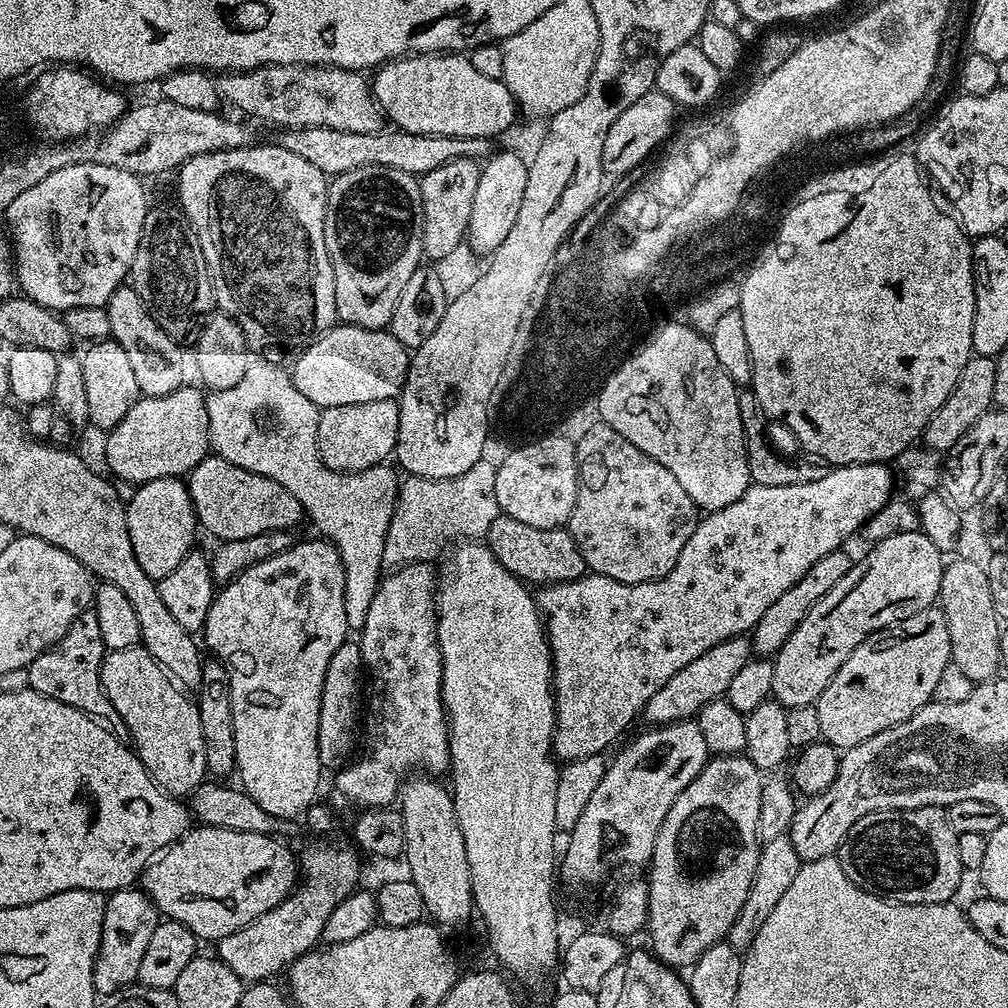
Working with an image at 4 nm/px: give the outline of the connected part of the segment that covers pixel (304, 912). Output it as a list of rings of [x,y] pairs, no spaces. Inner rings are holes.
[[[332,840],[314,841],[304,853],[299,853],[298,868],[303,875],[292,889],[291,896],[274,910],[262,914],[262,918],[254,918],[254,922],[242,930],[219,940],[215,945],[215,955],[245,982],[268,982],[276,978],[279,972],[281,975],[289,964],[321,943],[327,919],[342,901],[357,891],[359,858],[355,847],[347,848]]]

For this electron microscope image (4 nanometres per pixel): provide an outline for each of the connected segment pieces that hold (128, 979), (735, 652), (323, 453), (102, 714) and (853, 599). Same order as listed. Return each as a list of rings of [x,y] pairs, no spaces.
[[[139,887],[119,888],[105,899],[102,938],[94,966],[94,986],[101,997],[109,996],[111,992],[117,992],[120,988],[137,983],[136,976],[141,965],[142,954],[145,953],[146,946],[149,945],[150,938],[153,937],[154,930],[160,925],[161,919],[160,911],[154,906],[154,902]]]
[[[744,636],[723,640],[718,646],[706,650],[706,654],[694,658],[690,666],[682,666],[682,670],[678,670],[674,678],[670,678],[670,682],[666,682],[666,686],[662,686],[662,690],[650,698],[642,713],[643,719],[648,719],[649,725],[659,726],[695,717],[706,702],[721,699],[727,693],[730,678],[734,678],[734,674],[738,674],[738,670],[742,670],[742,666],[746,666],[753,656],[751,643]]]
[[[395,399],[323,409],[318,422],[318,454],[335,472],[357,472],[383,464],[396,451],[399,421],[400,406]]]
[[[95,611],[84,612],[72,623],[70,630],[66,630],[66,634],[54,647],[47,648],[41,656],[34,658],[34,662],[28,665],[28,688],[63,704],[82,709],[87,716],[97,720],[107,732],[122,741],[127,741],[126,722],[122,722],[118,710],[114,710],[102,686],[100,671],[105,651],[102,630],[98,627]]]
[[[924,532],[894,534],[875,541],[869,548],[872,549],[861,560],[853,563],[846,578],[834,582],[806,618],[798,622],[798,630],[786,638],[772,660],[772,696],[785,710],[815,704],[830,678],[838,674],[842,662],[846,662],[870,634],[937,603],[946,560]]]

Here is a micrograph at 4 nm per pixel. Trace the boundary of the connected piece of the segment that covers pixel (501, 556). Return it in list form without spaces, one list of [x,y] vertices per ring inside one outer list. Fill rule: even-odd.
[[[501,514],[494,518],[486,537],[488,549],[518,579],[532,586],[561,584],[577,580],[585,575],[586,565],[574,538],[568,533],[567,527],[539,528],[526,526],[526,522],[518,522],[518,518],[510,518]]]

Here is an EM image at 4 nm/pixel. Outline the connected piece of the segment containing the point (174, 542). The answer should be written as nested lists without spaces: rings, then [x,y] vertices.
[[[171,476],[158,478],[135,489],[132,501],[127,501],[128,529],[130,542],[134,546],[134,558],[138,558],[138,566],[150,574],[150,578],[159,582],[166,578],[182,562],[182,558],[193,551],[198,533],[196,511],[188,493],[187,483],[183,479]]]

